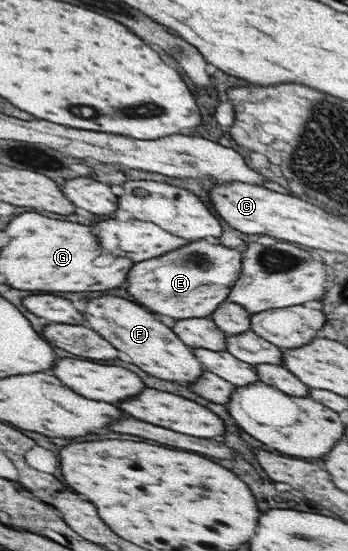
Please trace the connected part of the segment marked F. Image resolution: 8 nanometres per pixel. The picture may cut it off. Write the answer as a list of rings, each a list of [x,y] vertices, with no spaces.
[[[104,295],[90,299],[86,303],[86,309],[82,311],[86,325],[92,325],[100,337],[106,341],[112,341],[116,349],[124,351],[134,365],[138,365],[142,371],[166,379],[166,381],[180,381],[180,383],[192,383],[202,375],[202,365],[198,359],[192,355],[192,349],[184,345],[170,327],[162,325],[160,321],[154,319],[152,313],[144,311],[140,305],[130,303],[128,299],[114,297],[114,295]]]

